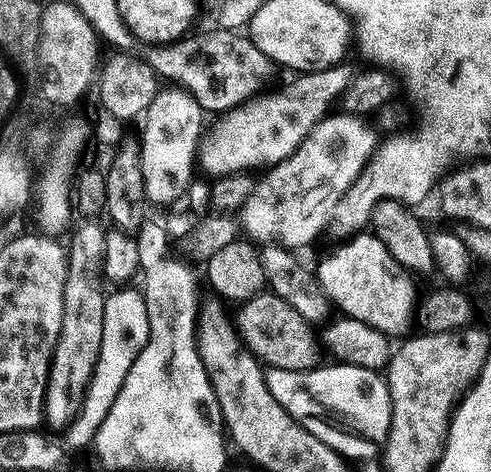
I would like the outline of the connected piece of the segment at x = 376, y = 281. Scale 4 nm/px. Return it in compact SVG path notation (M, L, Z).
M361 231L342 241L345 242L338 249L331 250L317 265L320 292L330 302L333 300L344 316L359 319L390 338L397 339L408 334L411 329L411 310L415 305L414 278L372 232Z

